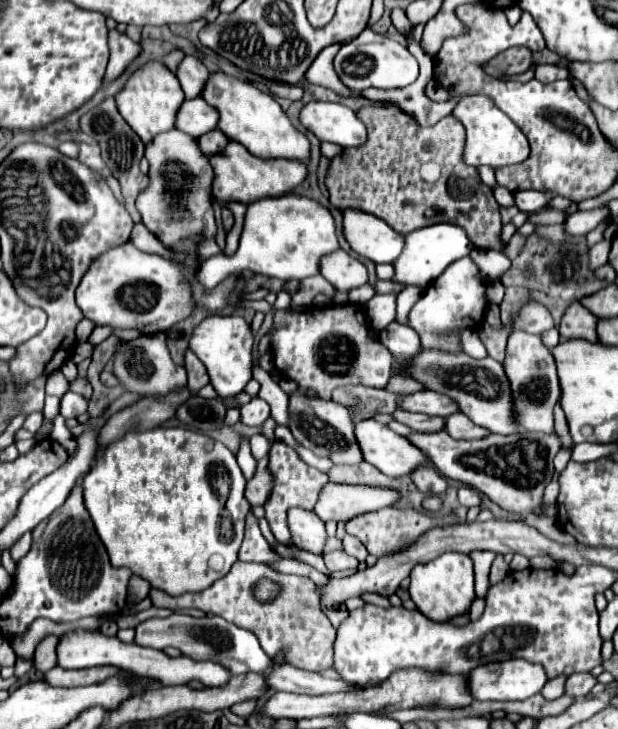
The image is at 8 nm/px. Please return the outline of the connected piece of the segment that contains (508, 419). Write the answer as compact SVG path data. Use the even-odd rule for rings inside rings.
M421 349L419 357L411 361L411 369L407 373L411 373L411 379L423 383L425 389L443 393L457 401L459 411L463 411L475 425L499 435L517 433L517 425L511 411L511 389L499 361L491 357L473 359L465 353L439 353L439 349Z

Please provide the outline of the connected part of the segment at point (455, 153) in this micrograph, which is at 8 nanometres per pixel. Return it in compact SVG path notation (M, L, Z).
M367 105L357 111L357 117L367 127L367 141L359 147L345 147L339 155L335 155L329 163L325 185L329 189L329 201L337 209L357 207L367 211L379 219L383 219L393 231L407 235L415 229L435 225L435 223L451 223L465 229L467 237L477 249L495 249L503 251L505 243L501 241L501 215L499 205L491 193L491 189L479 179L475 167L467 167L461 161L461 153L465 147L465 129L463 125L447 115L433 127L417 127L415 119L401 111L397 105L375 107Z

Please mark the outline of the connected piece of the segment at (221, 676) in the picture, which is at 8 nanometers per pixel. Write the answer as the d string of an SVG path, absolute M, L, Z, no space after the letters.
M71 629L65 631L57 643L57 665L63 669L85 669L97 665L113 665L125 671L133 671L141 677L155 677L163 685L185 685L193 679L201 681L205 687L219 687L229 681L229 673L225 667L213 661L191 661L189 657L167 657L163 651L139 647L133 643L123 643L117 637L107 637L101 631L85 631L85 629Z

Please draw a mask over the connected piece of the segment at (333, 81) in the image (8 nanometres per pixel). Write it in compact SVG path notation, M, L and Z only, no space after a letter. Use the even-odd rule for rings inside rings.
M333 45L333 47L323 49L323 51L317 55L317 59L313 61L313 65L309 67L309 71L307 71L307 81L313 83L313 85L329 87L329 89L333 89L337 95L341 95L341 97L351 97L351 95L353 95L351 89L347 89L347 87L339 81L335 69L333 69L333 59L335 59L337 51L339 51L339 45Z

